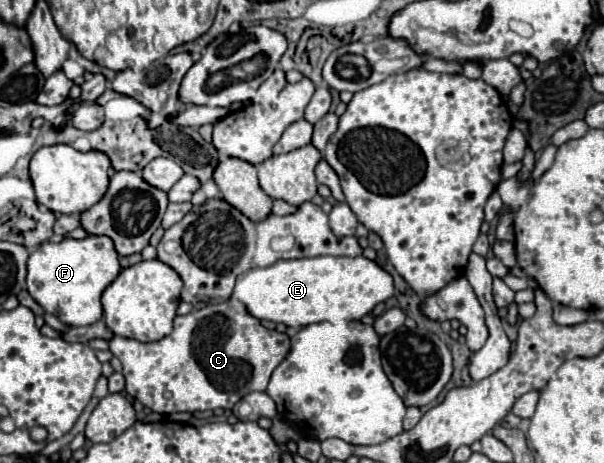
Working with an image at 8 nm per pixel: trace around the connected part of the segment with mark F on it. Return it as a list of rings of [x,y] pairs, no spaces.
[[[86,236],[82,240],[74,238],[64,238],[62,242],[44,242],[38,246],[30,258],[28,258],[28,292],[30,296],[48,312],[60,318],[68,326],[88,326],[94,324],[102,318],[102,304],[100,296],[106,290],[108,284],[118,276],[120,272],[120,262],[118,262],[118,252],[114,248],[114,242],[108,236]]]

